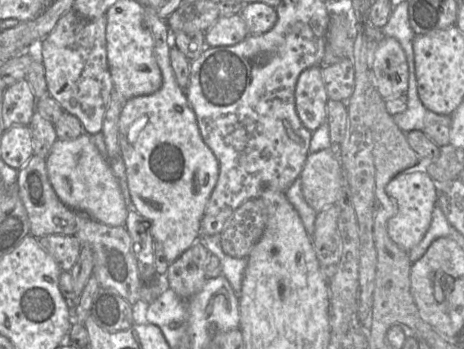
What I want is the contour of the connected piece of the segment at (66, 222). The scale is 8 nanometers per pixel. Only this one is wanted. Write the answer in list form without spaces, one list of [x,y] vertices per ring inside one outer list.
[[[32,155],[18,170],[16,183],[20,199],[28,215],[31,235],[41,238],[50,234],[66,236],[75,234],[76,212],[64,205],[58,198],[48,179],[45,158]]]

